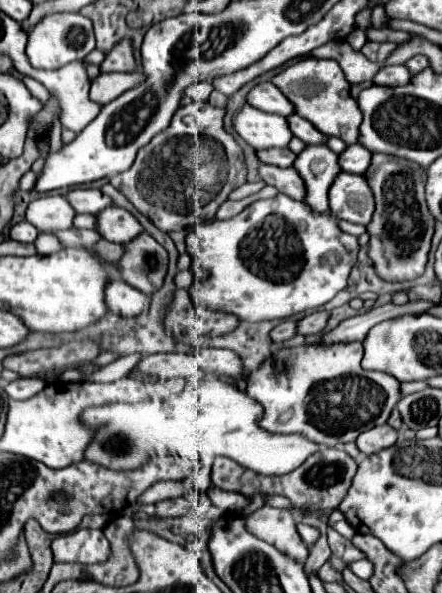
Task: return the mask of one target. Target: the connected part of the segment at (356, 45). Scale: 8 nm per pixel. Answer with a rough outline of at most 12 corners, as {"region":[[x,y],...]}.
{"region":[[355,28],[346,41],[360,51],[367,41],[365,31]]}

